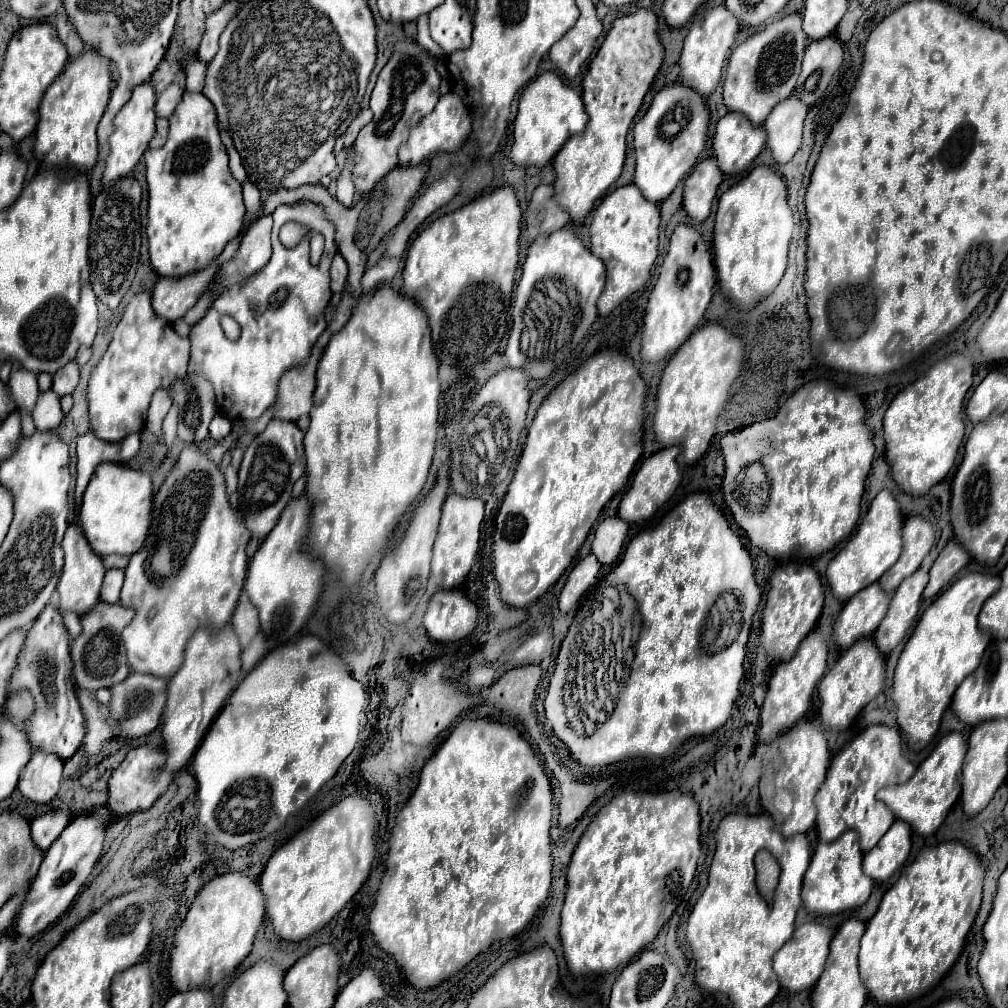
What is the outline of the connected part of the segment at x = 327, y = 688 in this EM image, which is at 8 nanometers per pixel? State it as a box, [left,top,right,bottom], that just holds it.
[192,635,364,849]

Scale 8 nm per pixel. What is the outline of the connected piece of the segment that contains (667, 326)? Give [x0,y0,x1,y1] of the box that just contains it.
[640,225,716,363]

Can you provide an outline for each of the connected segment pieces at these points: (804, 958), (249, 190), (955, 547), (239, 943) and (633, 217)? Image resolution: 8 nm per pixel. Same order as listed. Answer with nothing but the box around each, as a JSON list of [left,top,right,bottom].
[[774,923,832,991],[244,181,262,215],[922,541,970,597],[168,873,264,991],[590,183,660,317]]

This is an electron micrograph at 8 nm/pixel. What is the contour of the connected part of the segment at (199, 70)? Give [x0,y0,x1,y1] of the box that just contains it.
[184,57,206,91]

